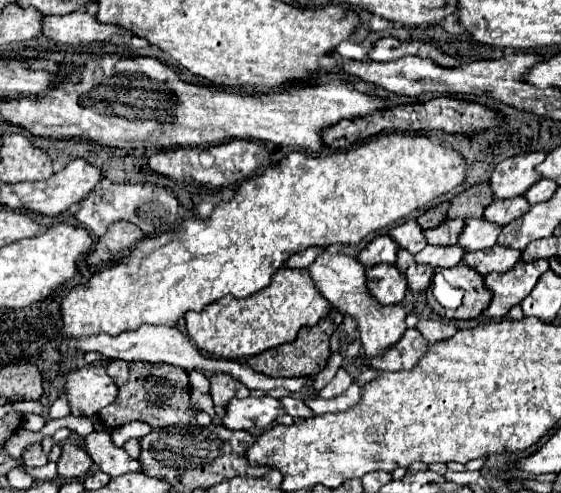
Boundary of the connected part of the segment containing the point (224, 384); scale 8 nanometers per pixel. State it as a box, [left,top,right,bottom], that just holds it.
[211,375,249,407]

